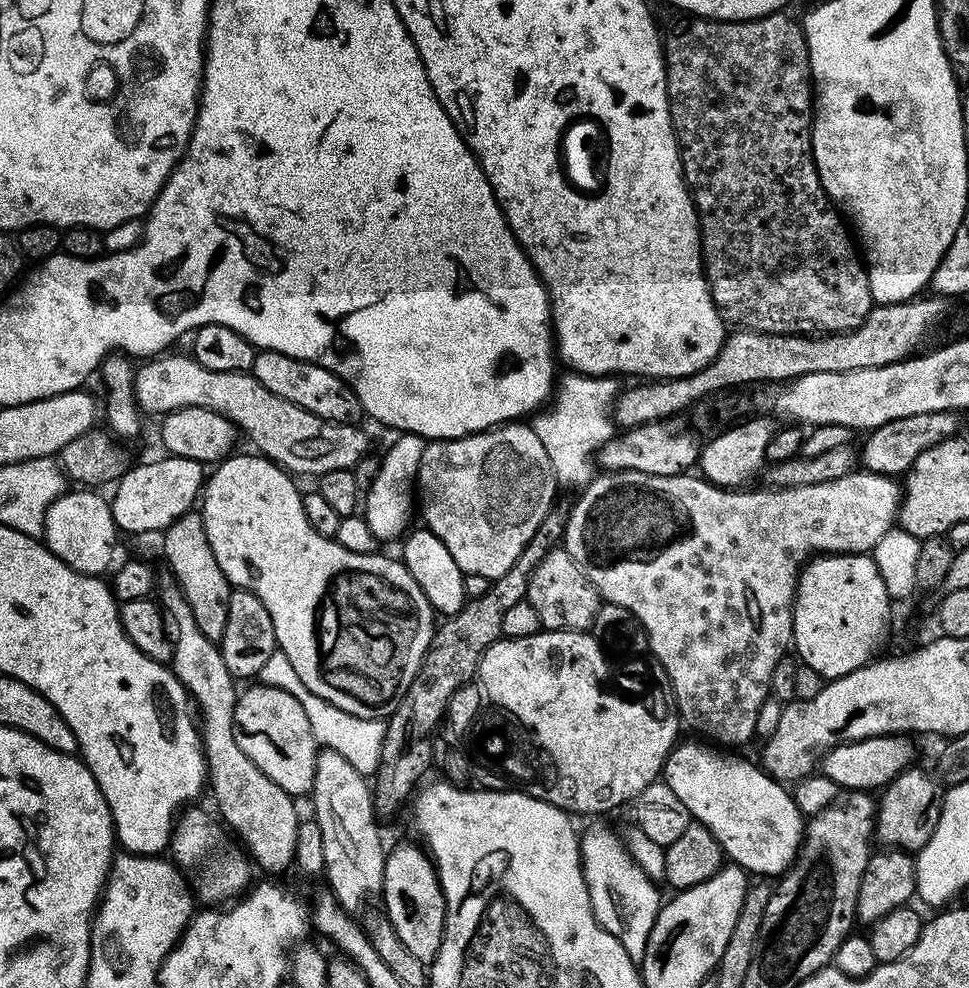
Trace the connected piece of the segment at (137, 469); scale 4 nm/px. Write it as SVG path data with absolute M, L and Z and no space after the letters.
M171 454L152 462L131 465L115 483L114 496L110 498L112 517L119 531L163 532L195 507L206 480L206 470L196 459Z

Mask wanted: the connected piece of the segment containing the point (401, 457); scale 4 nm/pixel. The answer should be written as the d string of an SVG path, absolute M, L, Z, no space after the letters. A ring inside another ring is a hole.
M400 434L388 448L388 453L380 456L380 469L367 496L362 500L362 515L377 541L399 541L409 531L408 523L414 516L414 493L417 491L416 475L422 462L425 439L423 436Z

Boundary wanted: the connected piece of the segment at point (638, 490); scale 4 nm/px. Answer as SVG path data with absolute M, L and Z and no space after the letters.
M853 470L846 478L838 478L834 482L822 482L818 486L798 486L797 488L774 488L765 487L765 492L744 492L748 490L729 490L727 488L717 488L716 485L708 483L707 480L696 474L681 474L679 476L659 476L658 474L642 474L641 472L604 472L600 480L600 500L580 500L576 505L571 505L570 515L568 517L567 535L572 536L572 545L570 551L577 561L582 565L588 577L592 579L592 584L596 588L601 601L617 604L622 606L632 615L633 621L637 625L644 627L644 632L648 635L648 644L652 647L651 655L666 670L668 675L668 683L670 691L674 697L676 711L680 713L680 719L685 725L688 724L701 737L707 738L709 741L715 742L720 746L732 746L728 744L744 744L748 739L756 736L756 723L758 722L758 710L764 705L765 700L769 699L769 684L771 682L771 674L778 660L789 651L792 644L792 604L796 601L796 582L800 575L802 565L813 554L837 554L837 553L871 553L876 543L882 538L887 531L890 531L898 520L900 510L900 501L902 499L902 488L899 483L891 476L879 476L873 472L863 470Z

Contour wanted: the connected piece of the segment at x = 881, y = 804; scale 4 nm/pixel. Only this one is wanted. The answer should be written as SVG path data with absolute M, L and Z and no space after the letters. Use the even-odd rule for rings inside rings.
M917 766L906 768L879 793L874 836L884 843L881 845L895 846L909 854L916 854L926 846L926 842L930 842L942 814L945 789L939 779L928 772Z

